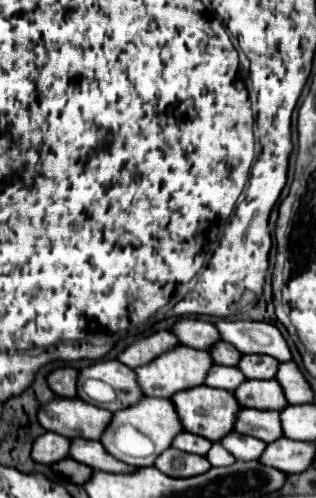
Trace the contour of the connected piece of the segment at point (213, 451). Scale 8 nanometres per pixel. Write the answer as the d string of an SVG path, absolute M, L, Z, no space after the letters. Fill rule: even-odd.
M214 443L212 445L210 451L207 453L206 458L210 462L212 467L226 467L232 465L236 459L224 449L224 447L220 447L218 443Z

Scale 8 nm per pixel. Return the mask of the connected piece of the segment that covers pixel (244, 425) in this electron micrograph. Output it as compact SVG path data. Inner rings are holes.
M240 409L234 421L234 431L242 435L252 435L264 443L272 443L282 437L278 411Z

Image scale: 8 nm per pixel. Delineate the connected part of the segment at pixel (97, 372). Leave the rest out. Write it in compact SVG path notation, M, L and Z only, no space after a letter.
M116 359L114 361L98 361L98 363L92 363L84 369L80 369L78 381L82 381L82 379L100 379L116 391L114 403L96 403L98 407L108 409L108 411L118 411L122 407L134 405L142 397L134 371Z

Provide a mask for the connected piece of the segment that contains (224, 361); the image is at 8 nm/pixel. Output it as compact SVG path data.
M216 341L210 349L208 349L208 353L210 353L210 357L212 357L212 361L216 363L216 365L236 365L238 361L240 361L240 351L236 351L236 349L232 349L232 345L228 345L228 343L224 343L224 341Z

